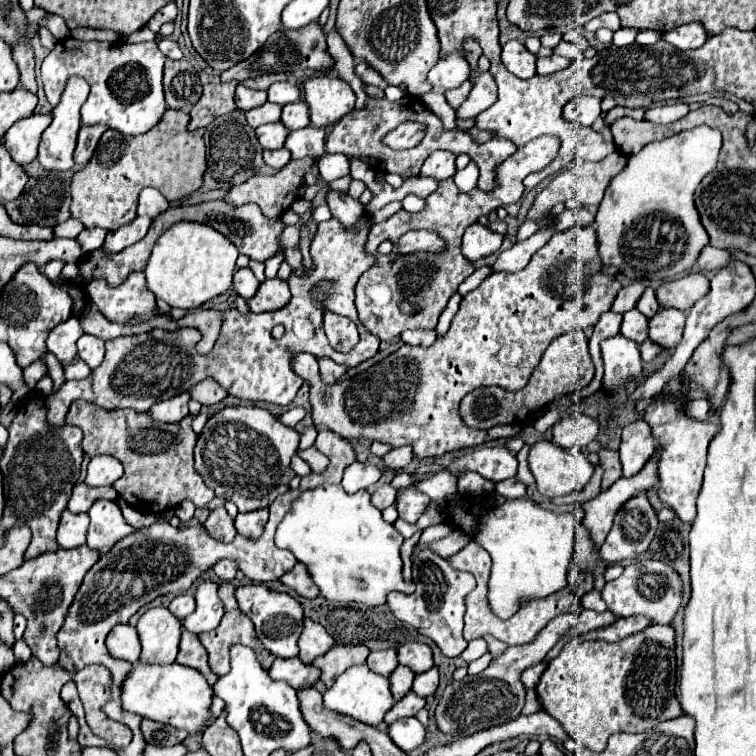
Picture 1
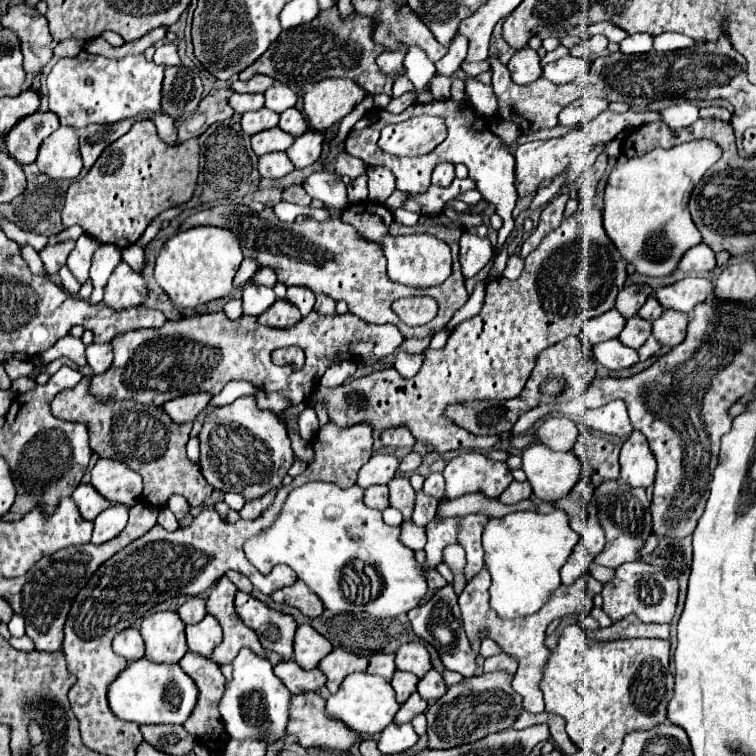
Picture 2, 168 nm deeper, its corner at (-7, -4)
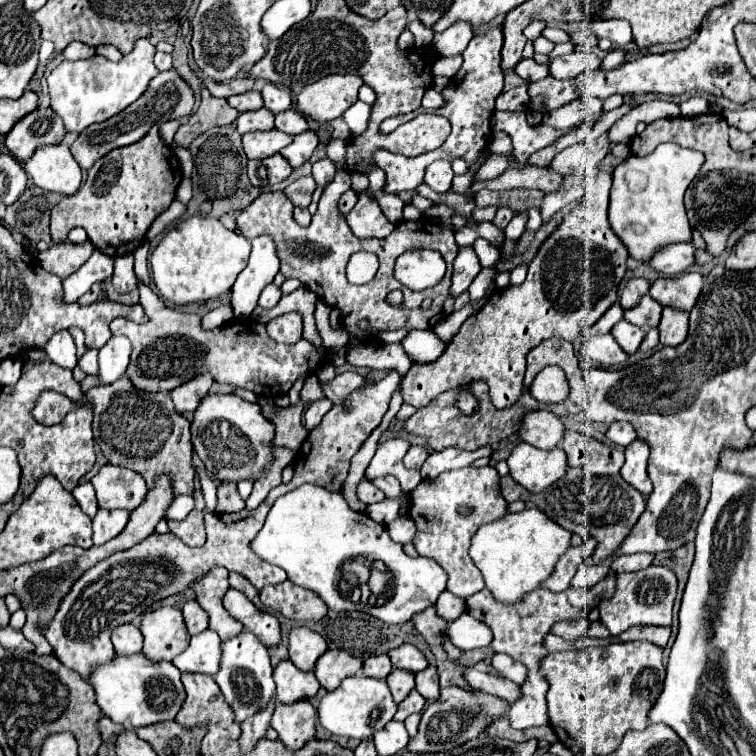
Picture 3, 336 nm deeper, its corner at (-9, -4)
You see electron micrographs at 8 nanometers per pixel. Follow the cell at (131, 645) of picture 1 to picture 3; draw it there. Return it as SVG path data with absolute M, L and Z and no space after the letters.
M131 623L119 625L117 629L113 629L111 643L113 643L117 655L133 655L133 653L139 653L143 649L141 631Z

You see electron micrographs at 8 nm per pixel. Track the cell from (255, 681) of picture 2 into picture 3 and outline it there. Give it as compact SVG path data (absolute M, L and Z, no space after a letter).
M241 631L237 637L231 637L221 643L221 665L219 671L213 675L217 677L217 685L221 693L225 695L225 701L231 705L235 711L237 723L241 723L245 717L251 717L269 697L275 695L275 685L273 685L273 667L269 663L269 653L267 647L261 645L261 641L251 633L251 631Z

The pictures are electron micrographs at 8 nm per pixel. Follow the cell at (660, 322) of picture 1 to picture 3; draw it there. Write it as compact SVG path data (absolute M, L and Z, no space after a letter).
M663 307L663 317L659 323L659 333L661 333L661 345L679 345L687 337L687 321L689 313L681 309L669 309Z

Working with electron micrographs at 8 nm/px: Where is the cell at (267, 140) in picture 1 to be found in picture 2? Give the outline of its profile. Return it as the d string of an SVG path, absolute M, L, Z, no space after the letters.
M275 127L275 129L267 129L263 133L253 135L251 137L251 147L261 157L261 155L273 153L273 151L287 151L293 141L295 141L293 135L285 133L281 127Z

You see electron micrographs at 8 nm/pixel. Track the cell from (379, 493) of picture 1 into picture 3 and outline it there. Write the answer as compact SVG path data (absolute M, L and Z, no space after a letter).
M363 479L359 485L357 485L357 497L359 501L363 501L365 505L371 505L371 503L377 503L377 501L383 501L385 495L367 479Z

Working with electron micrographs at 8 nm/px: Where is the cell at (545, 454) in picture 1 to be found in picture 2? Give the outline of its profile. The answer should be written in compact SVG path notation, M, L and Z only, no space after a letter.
M533 443L523 451L523 471L541 501L567 497L583 479L583 463L575 453L557 453L543 443Z

